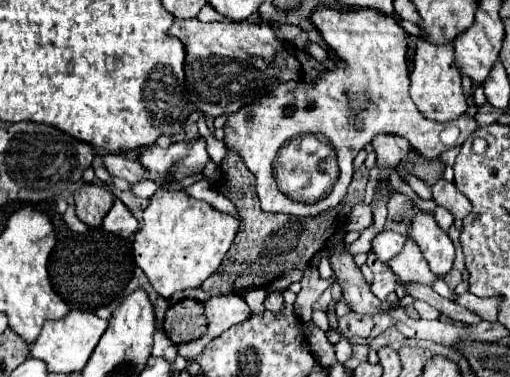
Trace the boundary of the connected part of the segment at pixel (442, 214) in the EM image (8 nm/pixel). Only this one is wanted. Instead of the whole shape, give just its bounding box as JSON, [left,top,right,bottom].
[432,206,454,230]

